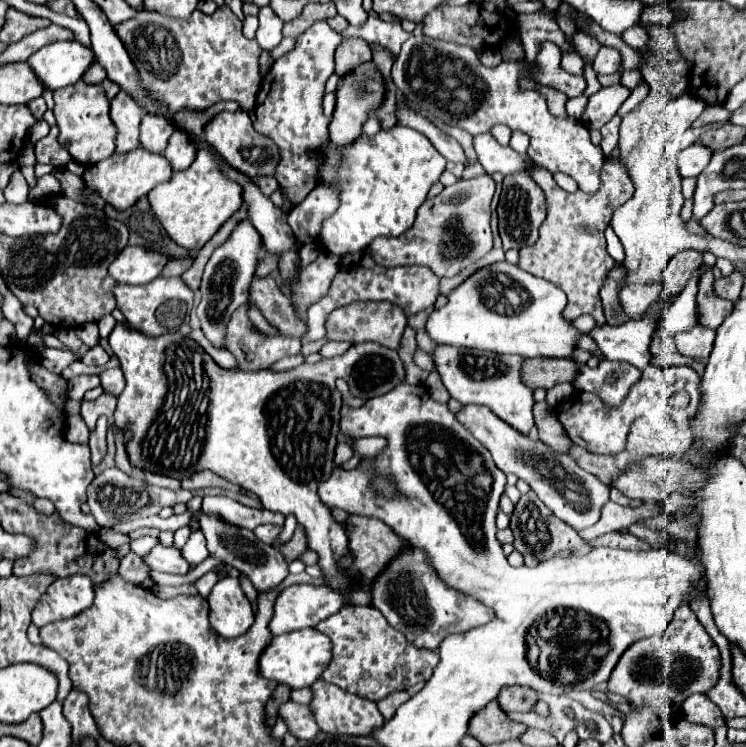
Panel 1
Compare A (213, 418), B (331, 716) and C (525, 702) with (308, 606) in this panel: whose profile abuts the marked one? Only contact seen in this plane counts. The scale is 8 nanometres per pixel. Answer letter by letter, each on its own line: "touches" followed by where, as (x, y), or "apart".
A: touches (334, 590)
B: apart
C: apart

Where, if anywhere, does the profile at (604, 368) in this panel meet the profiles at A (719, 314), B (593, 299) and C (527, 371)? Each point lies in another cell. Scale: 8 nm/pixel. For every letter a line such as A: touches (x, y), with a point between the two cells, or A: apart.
A: apart
B: apart
C: touches (575, 371)

